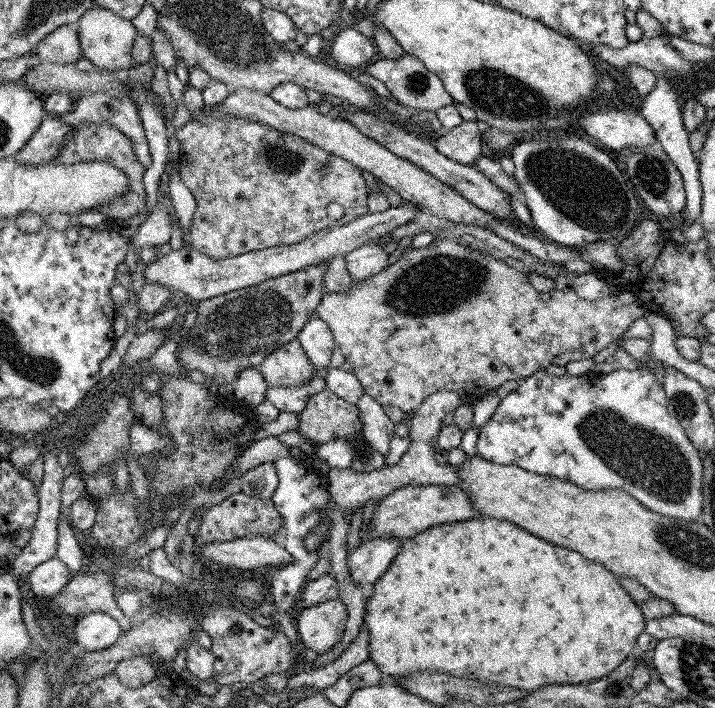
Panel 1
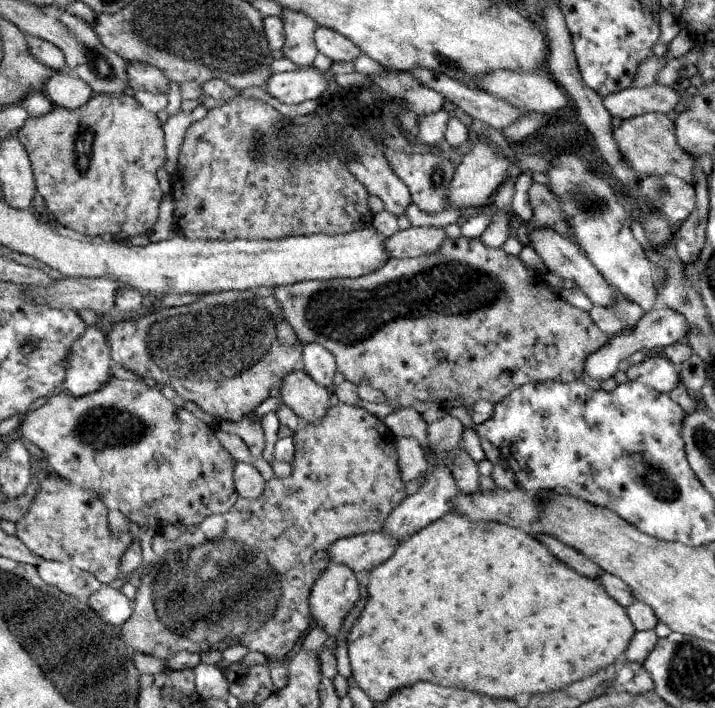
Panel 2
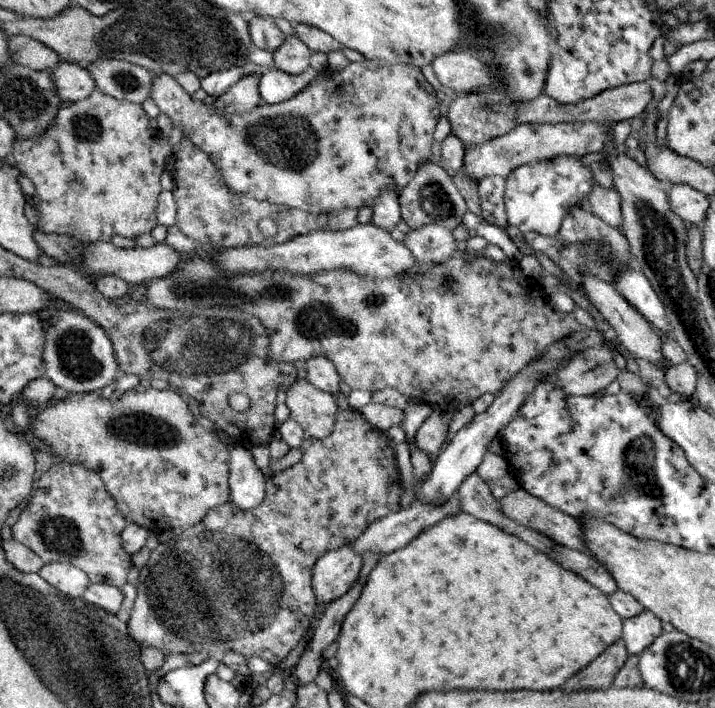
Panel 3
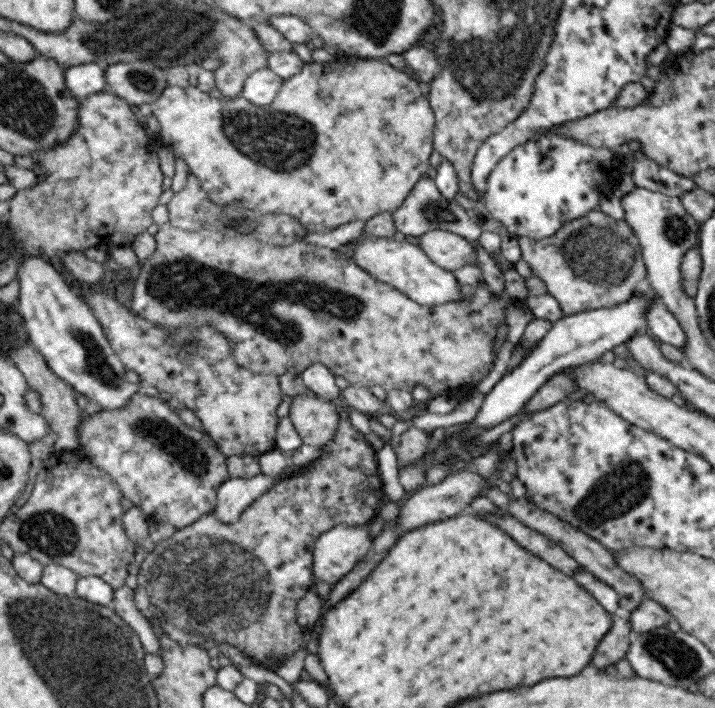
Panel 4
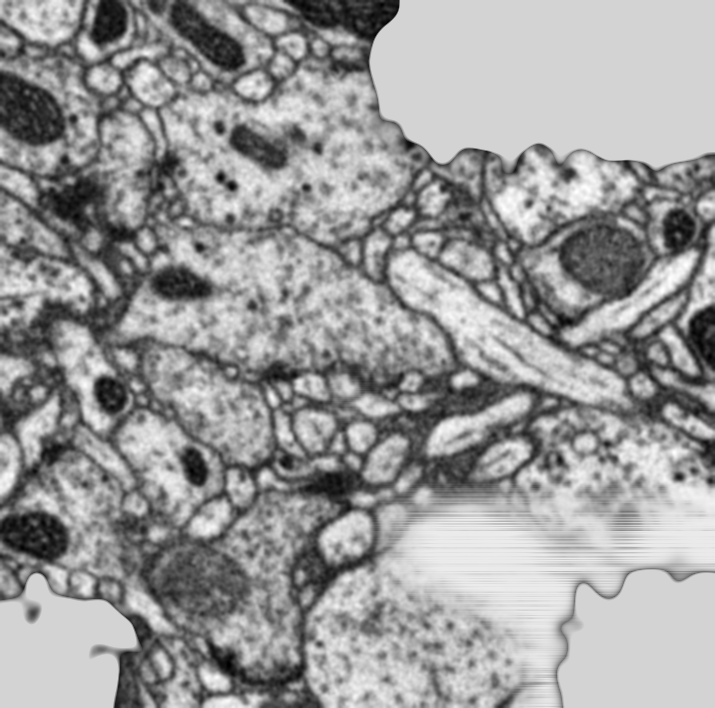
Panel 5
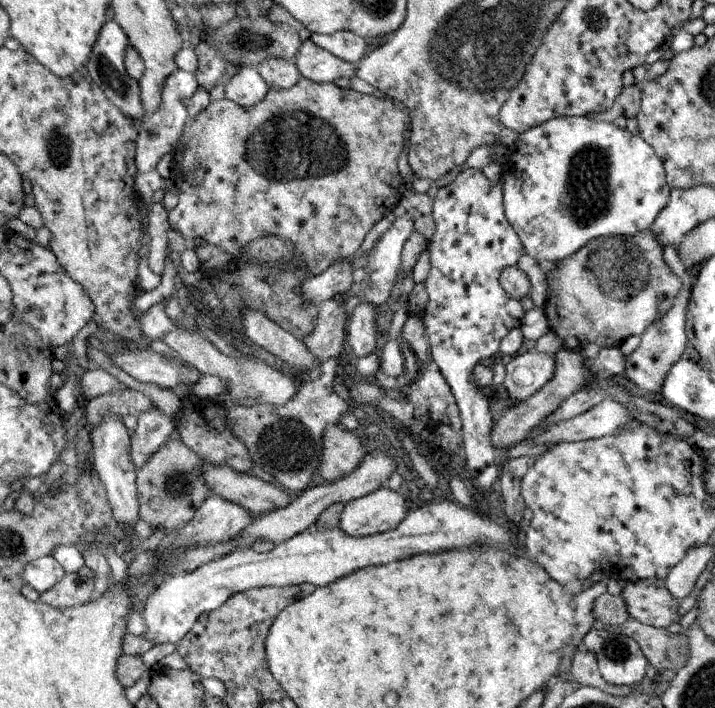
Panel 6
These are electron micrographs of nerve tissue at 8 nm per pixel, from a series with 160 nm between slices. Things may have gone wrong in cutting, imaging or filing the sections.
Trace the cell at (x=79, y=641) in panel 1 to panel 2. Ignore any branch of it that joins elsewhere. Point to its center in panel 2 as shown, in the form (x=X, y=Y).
(x=109, y=602)

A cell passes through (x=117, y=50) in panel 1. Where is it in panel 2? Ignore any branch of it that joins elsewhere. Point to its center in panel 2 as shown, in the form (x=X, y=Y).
(x=144, y=77)

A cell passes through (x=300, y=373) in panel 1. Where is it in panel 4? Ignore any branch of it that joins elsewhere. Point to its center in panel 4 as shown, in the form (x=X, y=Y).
(x=316, y=421)

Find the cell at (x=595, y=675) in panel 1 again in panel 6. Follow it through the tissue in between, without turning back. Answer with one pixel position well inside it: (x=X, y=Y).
(x=463, y=638)

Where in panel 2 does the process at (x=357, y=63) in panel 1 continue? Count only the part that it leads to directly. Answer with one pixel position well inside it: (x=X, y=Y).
(x=338, y=48)

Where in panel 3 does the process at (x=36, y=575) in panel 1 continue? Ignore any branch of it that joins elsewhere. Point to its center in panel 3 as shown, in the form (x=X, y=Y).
(x=66, y=577)

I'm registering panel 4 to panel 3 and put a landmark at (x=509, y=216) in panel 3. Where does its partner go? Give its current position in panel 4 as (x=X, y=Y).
(x=509, y=216)

